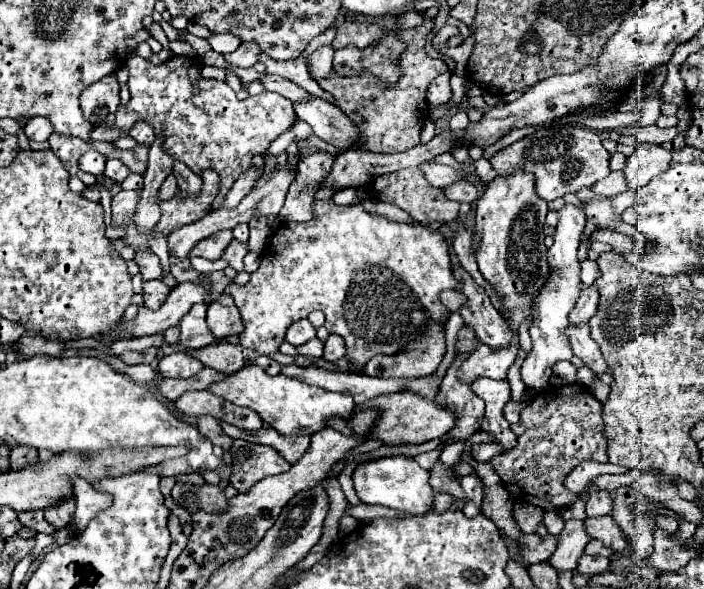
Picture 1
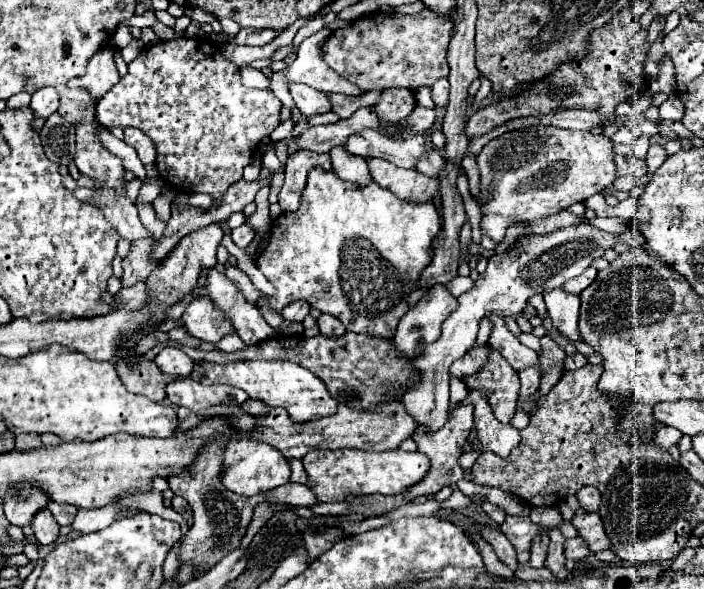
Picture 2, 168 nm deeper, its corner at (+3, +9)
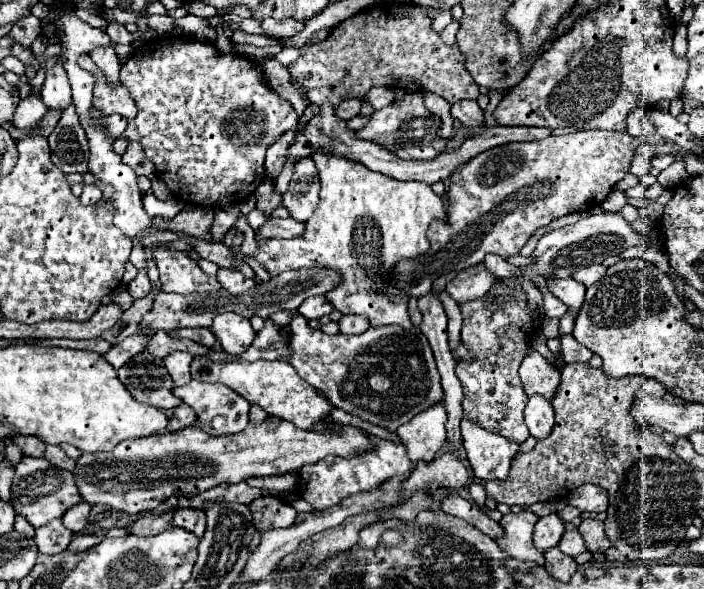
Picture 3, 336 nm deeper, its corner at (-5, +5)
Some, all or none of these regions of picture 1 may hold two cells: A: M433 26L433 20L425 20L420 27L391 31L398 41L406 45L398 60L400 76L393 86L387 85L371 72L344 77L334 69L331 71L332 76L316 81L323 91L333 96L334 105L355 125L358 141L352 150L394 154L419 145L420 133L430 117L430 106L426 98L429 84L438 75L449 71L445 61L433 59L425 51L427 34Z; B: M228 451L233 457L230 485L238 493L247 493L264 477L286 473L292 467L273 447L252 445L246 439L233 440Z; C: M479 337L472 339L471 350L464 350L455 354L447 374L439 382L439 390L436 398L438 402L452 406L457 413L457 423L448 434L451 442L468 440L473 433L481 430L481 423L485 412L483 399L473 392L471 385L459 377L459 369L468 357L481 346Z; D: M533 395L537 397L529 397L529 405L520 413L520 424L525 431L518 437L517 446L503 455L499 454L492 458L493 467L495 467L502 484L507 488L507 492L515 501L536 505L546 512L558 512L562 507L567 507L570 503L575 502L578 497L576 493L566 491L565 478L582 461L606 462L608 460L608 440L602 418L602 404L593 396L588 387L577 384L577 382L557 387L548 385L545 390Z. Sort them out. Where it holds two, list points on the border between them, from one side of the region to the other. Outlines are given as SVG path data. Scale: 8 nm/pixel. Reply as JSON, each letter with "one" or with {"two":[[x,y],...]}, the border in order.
{"A":"one","B":"one","C":"one","D":"one"}

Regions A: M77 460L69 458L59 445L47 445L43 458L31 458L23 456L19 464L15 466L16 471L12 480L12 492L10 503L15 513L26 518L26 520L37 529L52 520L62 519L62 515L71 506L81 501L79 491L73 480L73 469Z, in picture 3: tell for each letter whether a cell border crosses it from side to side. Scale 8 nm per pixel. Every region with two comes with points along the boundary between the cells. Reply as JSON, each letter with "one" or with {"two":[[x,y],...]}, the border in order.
{"A":{"two":[[43,456],[49,463],[72,471]]}}

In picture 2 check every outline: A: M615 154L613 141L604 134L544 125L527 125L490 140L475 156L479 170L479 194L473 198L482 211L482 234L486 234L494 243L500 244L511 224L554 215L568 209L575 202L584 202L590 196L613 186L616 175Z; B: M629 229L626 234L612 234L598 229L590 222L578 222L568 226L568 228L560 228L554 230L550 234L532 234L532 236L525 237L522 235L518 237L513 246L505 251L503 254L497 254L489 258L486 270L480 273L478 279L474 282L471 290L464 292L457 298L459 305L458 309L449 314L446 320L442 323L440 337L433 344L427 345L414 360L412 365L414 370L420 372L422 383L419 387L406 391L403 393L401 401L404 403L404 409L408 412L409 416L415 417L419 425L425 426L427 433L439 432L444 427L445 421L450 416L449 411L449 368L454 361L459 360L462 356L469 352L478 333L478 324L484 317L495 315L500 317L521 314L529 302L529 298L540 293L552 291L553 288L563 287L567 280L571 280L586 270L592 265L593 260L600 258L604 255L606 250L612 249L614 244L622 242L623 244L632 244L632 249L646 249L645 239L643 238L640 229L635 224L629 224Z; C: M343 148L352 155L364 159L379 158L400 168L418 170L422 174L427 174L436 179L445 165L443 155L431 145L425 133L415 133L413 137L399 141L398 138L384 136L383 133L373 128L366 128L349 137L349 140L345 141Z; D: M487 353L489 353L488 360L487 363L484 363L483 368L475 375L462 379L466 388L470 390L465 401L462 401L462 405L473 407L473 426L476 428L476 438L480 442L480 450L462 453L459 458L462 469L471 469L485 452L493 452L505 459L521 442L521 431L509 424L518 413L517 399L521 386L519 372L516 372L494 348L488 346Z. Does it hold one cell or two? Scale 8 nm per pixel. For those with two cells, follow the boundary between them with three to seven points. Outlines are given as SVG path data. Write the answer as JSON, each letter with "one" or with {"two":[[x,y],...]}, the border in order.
{"A":"one","B":"one","C":{"two":[[432,146],[418,159],[415,163],[415,168]]},"D":{"two":[[470,391],[478,388],[487,399],[491,413],[501,422],[508,423]]}}

